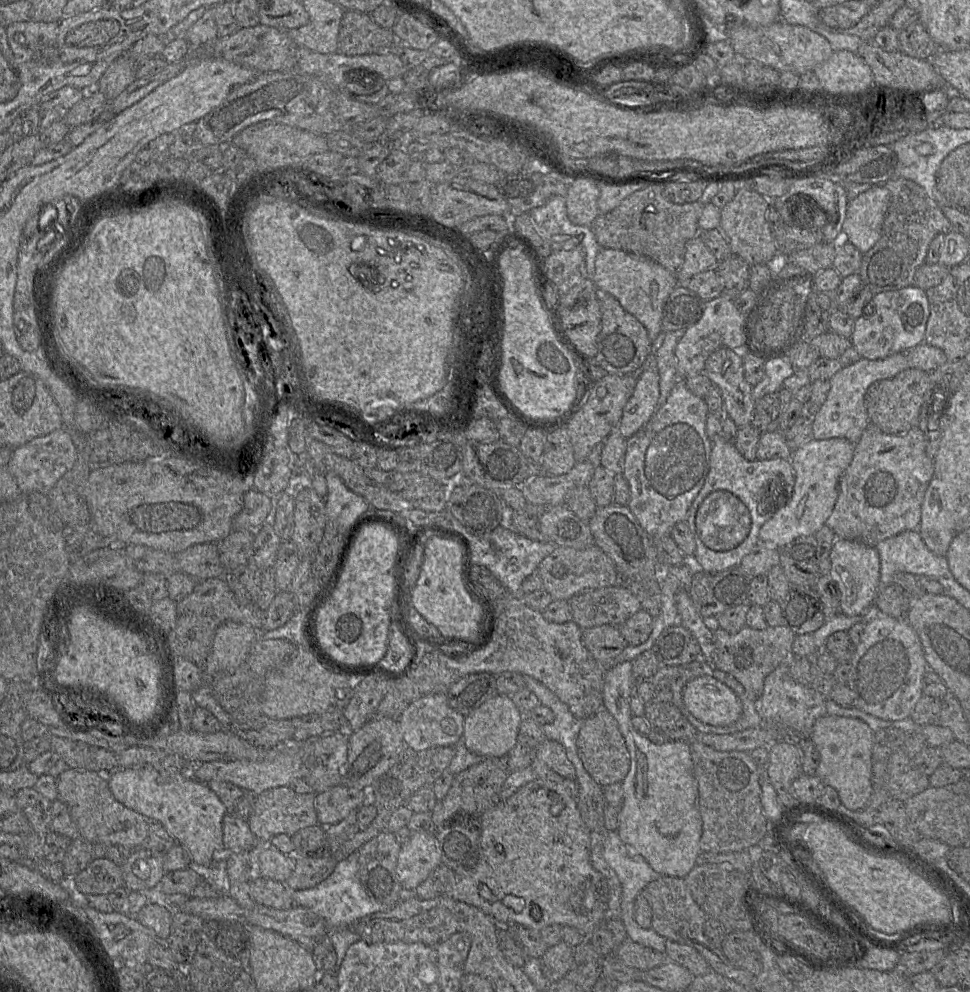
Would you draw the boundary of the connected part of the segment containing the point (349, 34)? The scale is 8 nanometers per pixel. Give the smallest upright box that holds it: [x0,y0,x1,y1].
[338,11,396,56]

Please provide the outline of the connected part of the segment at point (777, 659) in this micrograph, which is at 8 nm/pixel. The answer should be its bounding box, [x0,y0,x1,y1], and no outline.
[713,626,796,703]

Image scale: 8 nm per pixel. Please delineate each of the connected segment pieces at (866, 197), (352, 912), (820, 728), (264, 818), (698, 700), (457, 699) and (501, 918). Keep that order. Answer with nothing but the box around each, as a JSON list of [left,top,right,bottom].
[[842,185,891,254],[291,852,395,974],[810,715,874,811],[247,786,318,844],[683,676,742,727],[446,672,496,717],[449,779,609,939]]

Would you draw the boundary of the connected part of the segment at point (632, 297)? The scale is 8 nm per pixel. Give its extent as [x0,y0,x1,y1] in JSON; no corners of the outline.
[592,248,679,344]

